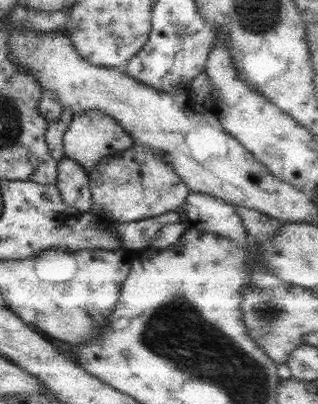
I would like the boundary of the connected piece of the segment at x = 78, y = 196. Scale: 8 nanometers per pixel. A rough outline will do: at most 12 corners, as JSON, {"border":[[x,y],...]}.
{"border":[[68,156],[58,163],[62,200],[91,211],[89,172]]}

